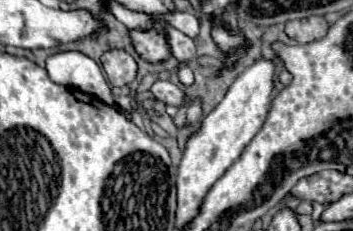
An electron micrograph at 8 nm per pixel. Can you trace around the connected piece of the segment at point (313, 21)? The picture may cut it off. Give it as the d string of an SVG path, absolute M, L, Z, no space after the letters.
M310 16L310 18L304 18L304 20L288 22L286 24L286 34L300 44L308 44L308 42L324 38L328 28L330 26L322 16Z

